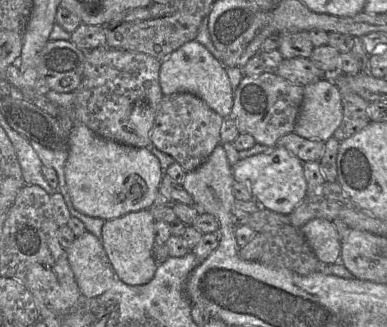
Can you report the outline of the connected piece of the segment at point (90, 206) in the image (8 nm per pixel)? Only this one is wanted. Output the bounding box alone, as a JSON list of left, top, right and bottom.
[65,122,160,221]

